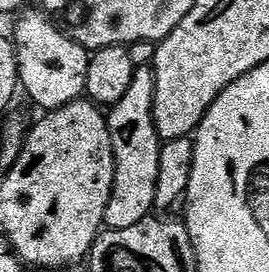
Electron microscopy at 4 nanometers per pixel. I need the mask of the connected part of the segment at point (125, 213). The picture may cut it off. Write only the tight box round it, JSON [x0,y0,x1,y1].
[106,65,163,229]

